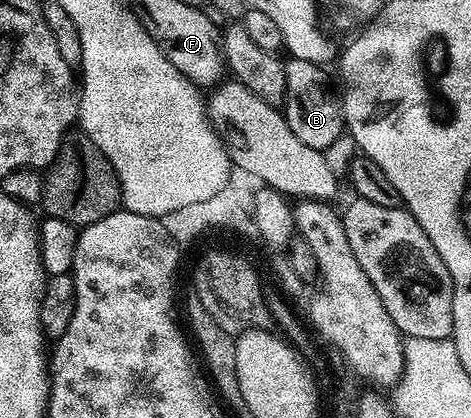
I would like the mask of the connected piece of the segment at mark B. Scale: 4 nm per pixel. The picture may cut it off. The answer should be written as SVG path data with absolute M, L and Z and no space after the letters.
M290 58L285 63L287 89L283 112L292 133L312 149L325 153L329 151L328 147L340 137L341 131L343 135L343 107L339 99L337 104L337 99L333 96L333 91L329 88L323 72L325 71L320 66L309 61Z

